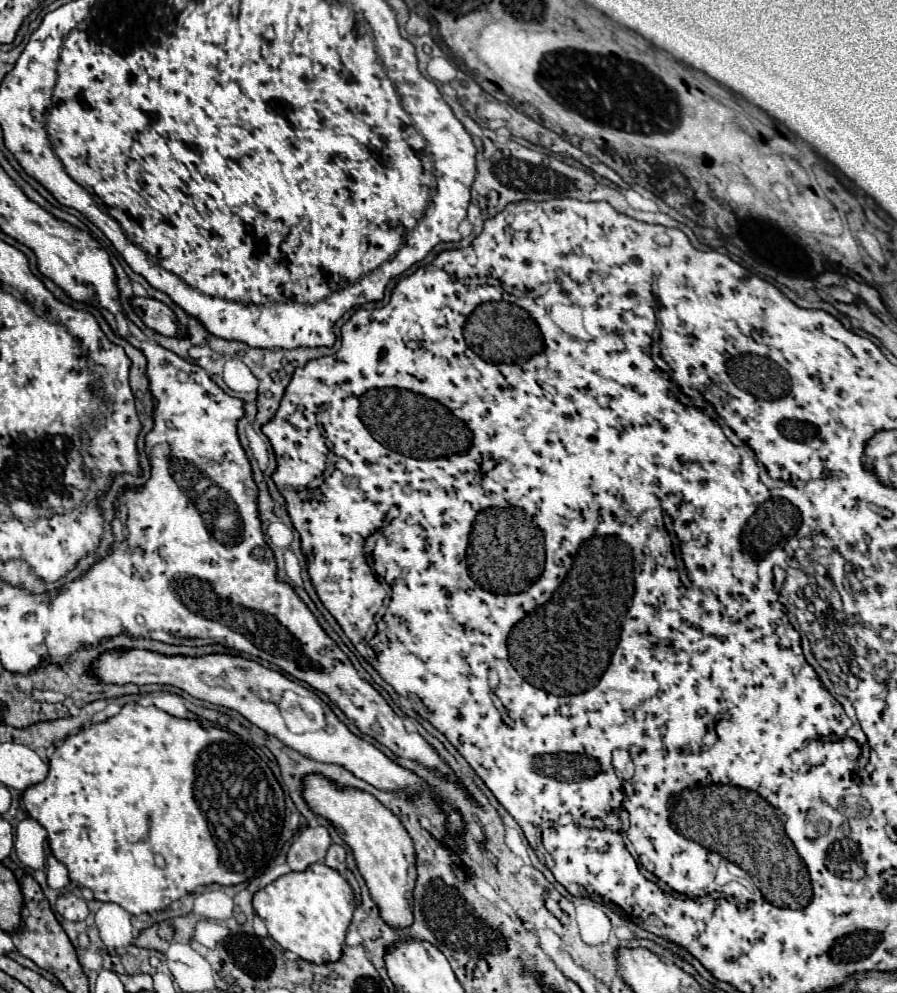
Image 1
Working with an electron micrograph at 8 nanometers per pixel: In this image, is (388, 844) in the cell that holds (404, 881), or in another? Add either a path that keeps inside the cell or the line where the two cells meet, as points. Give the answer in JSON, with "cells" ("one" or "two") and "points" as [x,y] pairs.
{"cells":"one","points":[[400,865]]}

